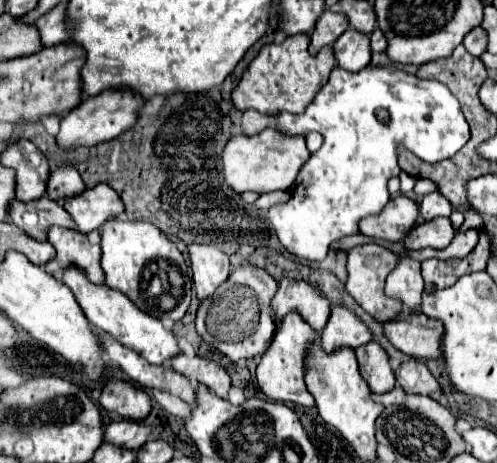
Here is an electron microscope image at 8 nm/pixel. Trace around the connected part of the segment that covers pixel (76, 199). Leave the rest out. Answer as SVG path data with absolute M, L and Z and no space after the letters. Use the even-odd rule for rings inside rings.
M96 184L84 192L62 200L64 210L72 216L76 230L88 234L100 228L108 218L118 216L124 210L120 196L108 184Z

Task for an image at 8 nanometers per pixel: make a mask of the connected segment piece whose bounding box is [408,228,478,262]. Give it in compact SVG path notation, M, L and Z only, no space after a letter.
M470 228L466 232L456 232L456 236L452 238L452 242L444 248L444 250L432 250L432 248L424 248L424 250L416 250L416 252L408 252L410 258L414 260L428 260L428 258L438 258L438 260L452 260L452 258L464 258L472 252L472 248L478 242L478 230Z

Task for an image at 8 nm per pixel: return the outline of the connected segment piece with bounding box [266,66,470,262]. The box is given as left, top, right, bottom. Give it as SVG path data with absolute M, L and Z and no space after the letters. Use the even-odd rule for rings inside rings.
M366 66L360 72L348 72L344 68L334 68L326 86L318 92L316 100L306 108L304 114L276 114L278 132L286 136L306 136L308 132L320 132L324 136L322 150L310 154L308 162L302 166L296 182L288 190L290 198L286 202L274 204L266 216L274 226L282 246L304 260L324 260L330 242L358 232L358 222L366 216L380 214L388 204L388 180L400 174L398 166L398 146L404 146L424 162L440 162L452 158L470 138L468 124L460 112L458 100L450 90L436 80L422 80L414 74L392 66ZM384 108L390 114L388 122L376 118L376 110Z

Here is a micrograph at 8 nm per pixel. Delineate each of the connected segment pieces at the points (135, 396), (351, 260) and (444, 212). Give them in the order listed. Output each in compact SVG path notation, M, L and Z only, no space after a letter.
M106 380L100 396L100 404L108 412L116 412L130 420L144 420L150 414L152 398L124 380Z
M370 242L370 244L364 244L364 246L356 246L348 252L348 282L346 282L346 290L350 292L350 296L372 316L376 318L378 322L388 322L388 320L394 320L400 310L402 310L402 304L400 300L394 300L390 296L386 296L384 292L384 282L386 282L386 276L396 268L396 262L400 260L398 254L390 252L386 246L380 246L376 242Z
M440 192L426 194L420 204L420 214L424 216L424 220L432 220L438 216L450 216L450 212L452 212L452 206L450 206L448 198L442 196Z

